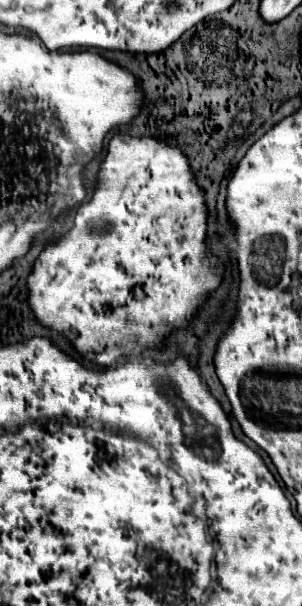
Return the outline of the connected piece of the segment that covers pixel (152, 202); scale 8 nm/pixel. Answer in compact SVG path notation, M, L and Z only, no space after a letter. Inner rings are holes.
M116 134L100 166L94 196L78 208L72 230L36 260L28 276L30 306L44 326L64 334L82 356L96 364L108 366L129 352L141 354L148 346L160 346L162 332L170 332L178 324L188 326L204 294L218 288L222 264L206 254L204 238L204 192L198 188L186 156L158 138ZM134 286L142 288L144 298L134 298Z

